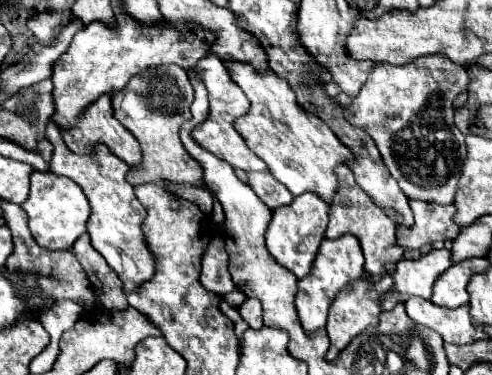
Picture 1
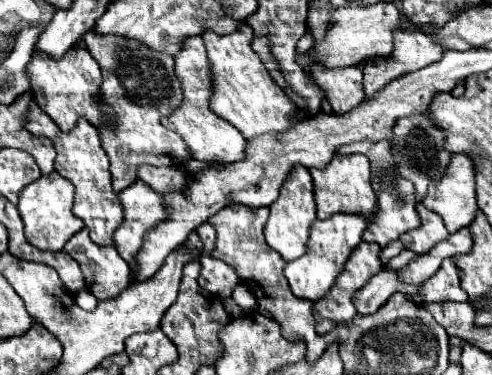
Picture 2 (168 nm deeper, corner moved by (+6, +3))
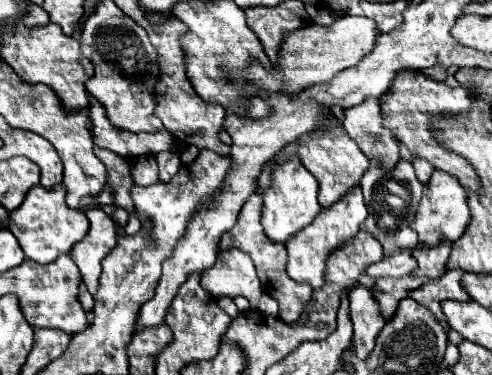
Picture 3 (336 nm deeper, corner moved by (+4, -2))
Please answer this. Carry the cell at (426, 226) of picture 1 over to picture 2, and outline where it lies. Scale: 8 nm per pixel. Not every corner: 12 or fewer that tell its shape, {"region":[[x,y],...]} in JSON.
{"region":[[417,205],[421,227],[409,233],[409,251],[423,255],[435,243],[443,241],[449,231],[441,217]]}

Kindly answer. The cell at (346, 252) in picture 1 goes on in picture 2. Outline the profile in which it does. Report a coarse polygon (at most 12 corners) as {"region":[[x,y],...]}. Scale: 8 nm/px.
{"region":[[315,219],[305,255],[285,265],[299,299],[317,301],[361,243],[367,221]]}

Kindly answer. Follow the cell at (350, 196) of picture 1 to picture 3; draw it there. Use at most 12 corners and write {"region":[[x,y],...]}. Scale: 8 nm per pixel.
{"region":[[327,114],[299,136],[299,158],[329,208],[357,188],[369,158]]}

